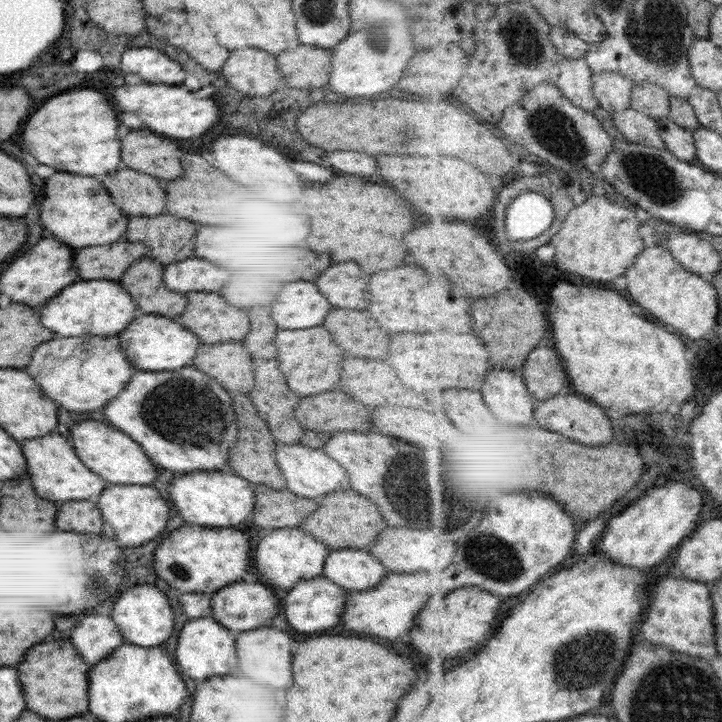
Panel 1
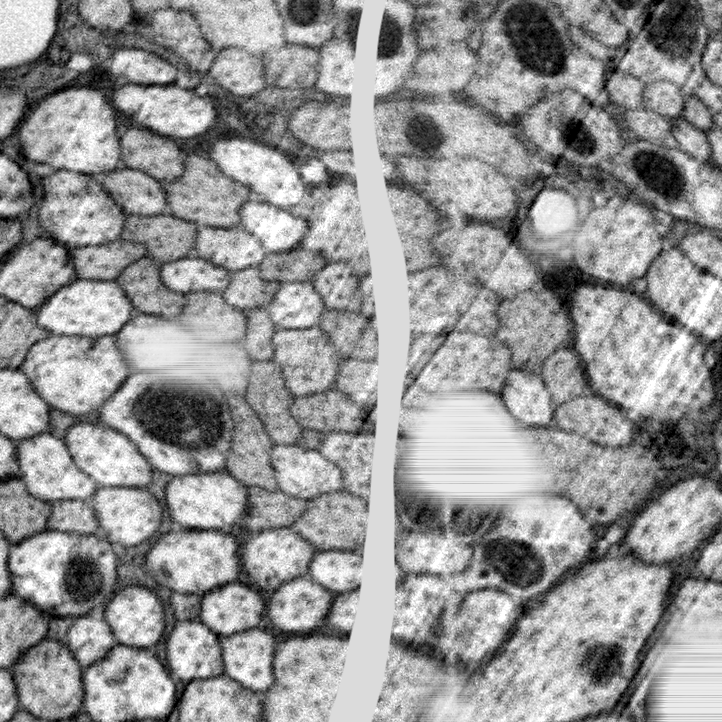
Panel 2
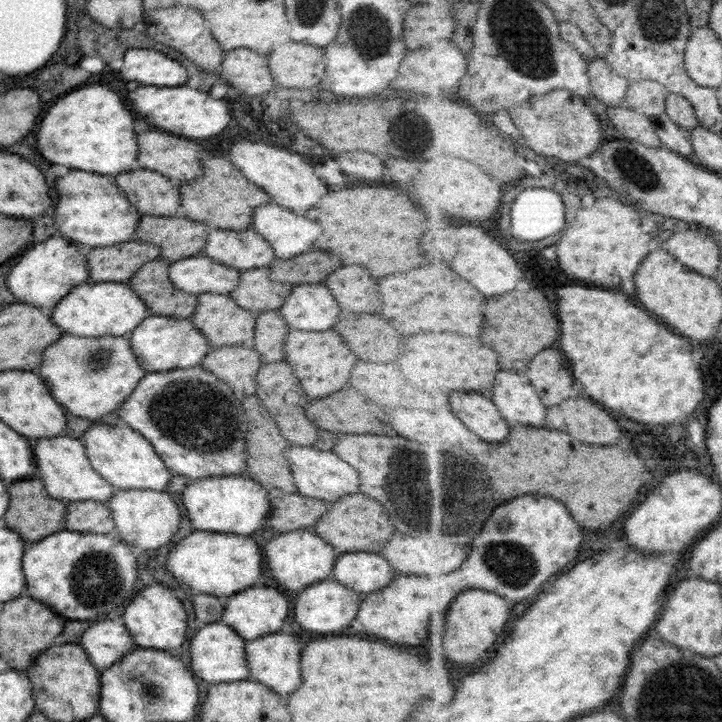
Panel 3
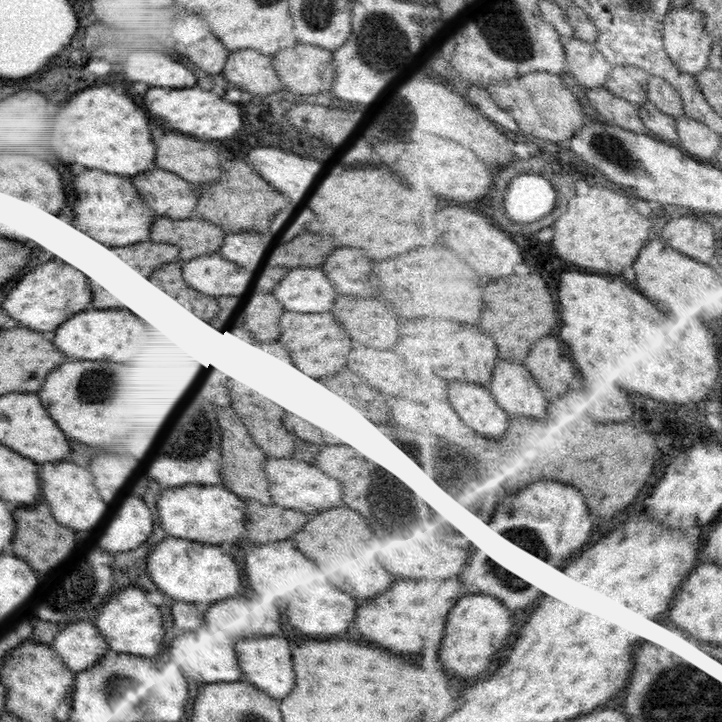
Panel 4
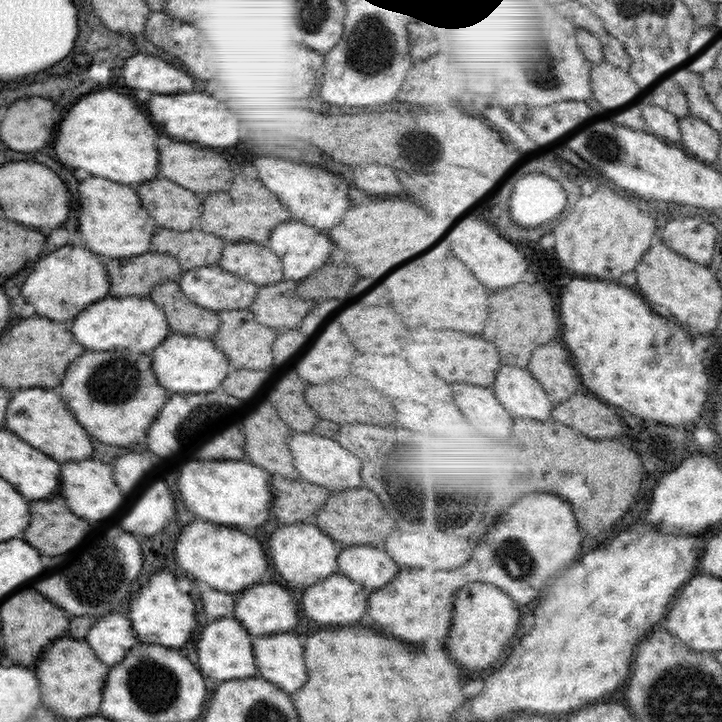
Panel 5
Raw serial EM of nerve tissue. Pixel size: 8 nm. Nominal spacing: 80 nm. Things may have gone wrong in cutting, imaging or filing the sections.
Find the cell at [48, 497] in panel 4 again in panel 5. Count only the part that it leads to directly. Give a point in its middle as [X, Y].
[89, 489]

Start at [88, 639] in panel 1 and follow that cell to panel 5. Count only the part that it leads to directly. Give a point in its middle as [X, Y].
[110, 639]

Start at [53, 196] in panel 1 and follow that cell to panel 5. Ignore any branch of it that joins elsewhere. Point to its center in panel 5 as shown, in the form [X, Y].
[111, 222]

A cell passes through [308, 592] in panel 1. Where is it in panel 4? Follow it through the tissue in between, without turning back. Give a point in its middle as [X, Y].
[322, 609]

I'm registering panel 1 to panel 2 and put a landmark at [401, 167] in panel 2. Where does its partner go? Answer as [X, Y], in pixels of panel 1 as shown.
[387, 166]

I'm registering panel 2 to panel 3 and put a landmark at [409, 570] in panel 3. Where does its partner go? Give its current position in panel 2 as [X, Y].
[423, 571]

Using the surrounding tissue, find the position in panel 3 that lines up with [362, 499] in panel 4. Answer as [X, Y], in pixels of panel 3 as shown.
[383, 489]

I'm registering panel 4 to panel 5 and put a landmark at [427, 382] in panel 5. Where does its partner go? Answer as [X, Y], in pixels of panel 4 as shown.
[427, 381]

